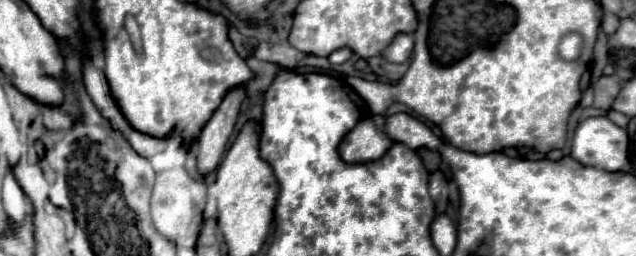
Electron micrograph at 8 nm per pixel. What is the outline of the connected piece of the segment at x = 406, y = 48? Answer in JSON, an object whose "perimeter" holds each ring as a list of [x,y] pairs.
{"perimeter":[[[400,32],[400,36],[394,36],[392,44],[388,44],[388,48],[382,52],[384,60],[388,62],[396,62],[396,64],[402,64],[410,58],[414,50],[414,40],[412,40],[412,34],[404,34]]]}

